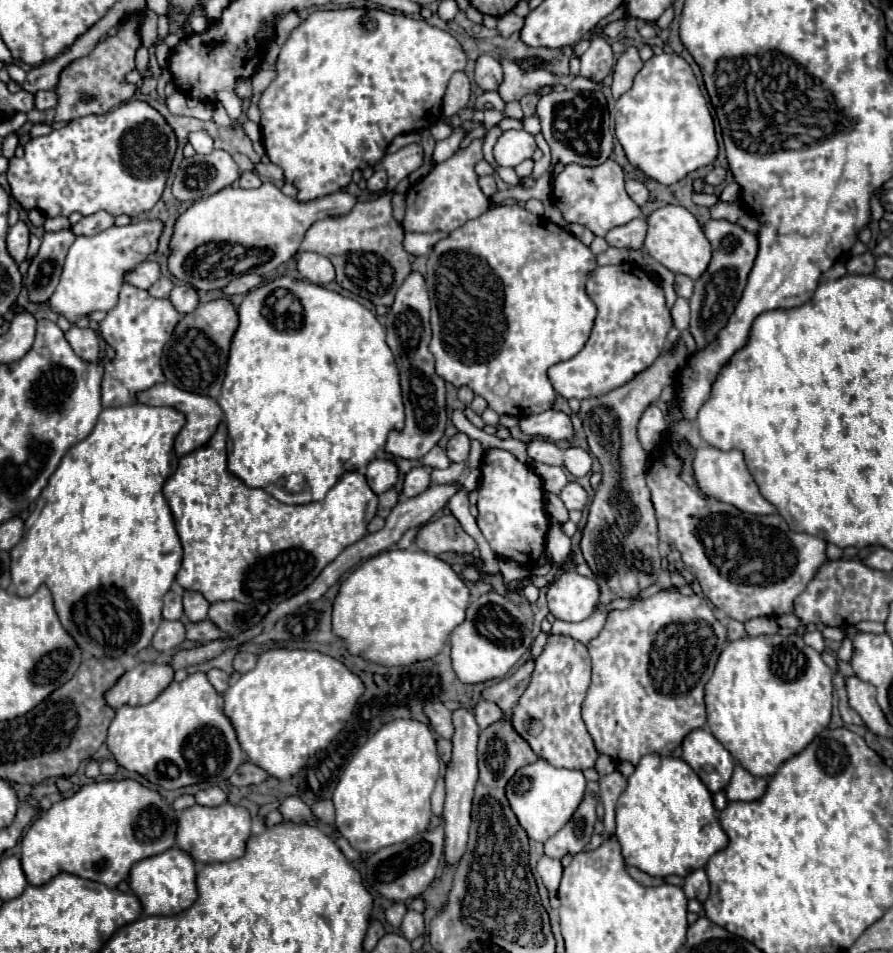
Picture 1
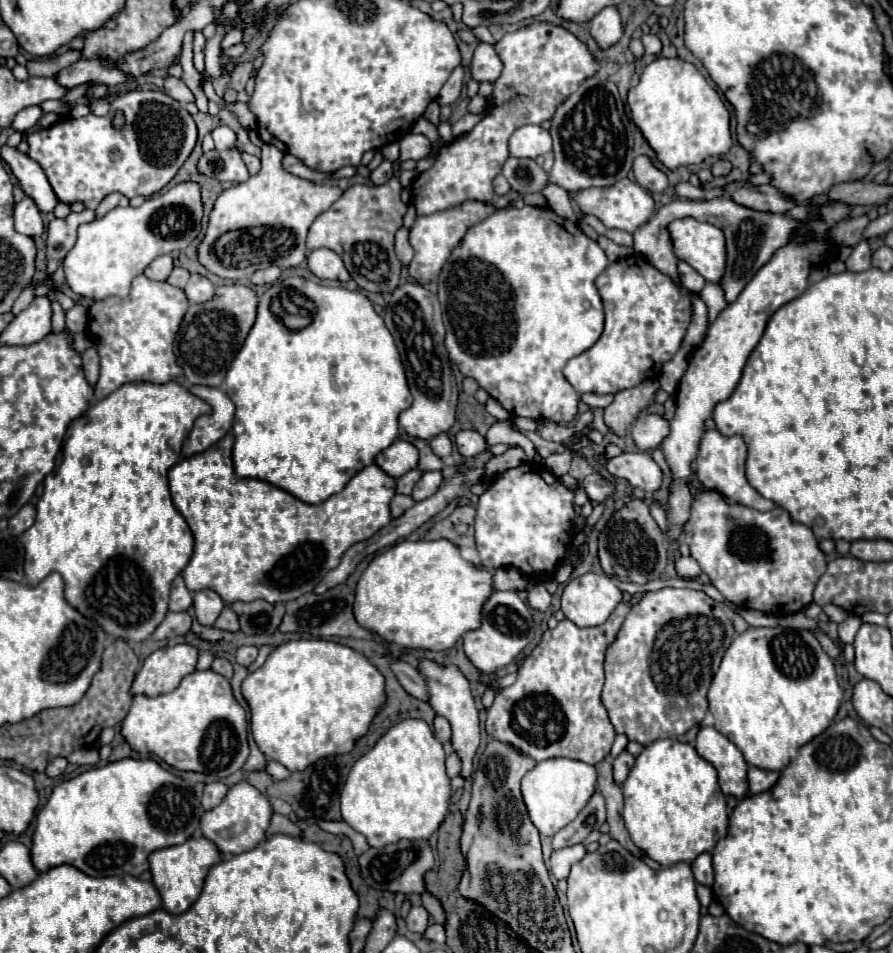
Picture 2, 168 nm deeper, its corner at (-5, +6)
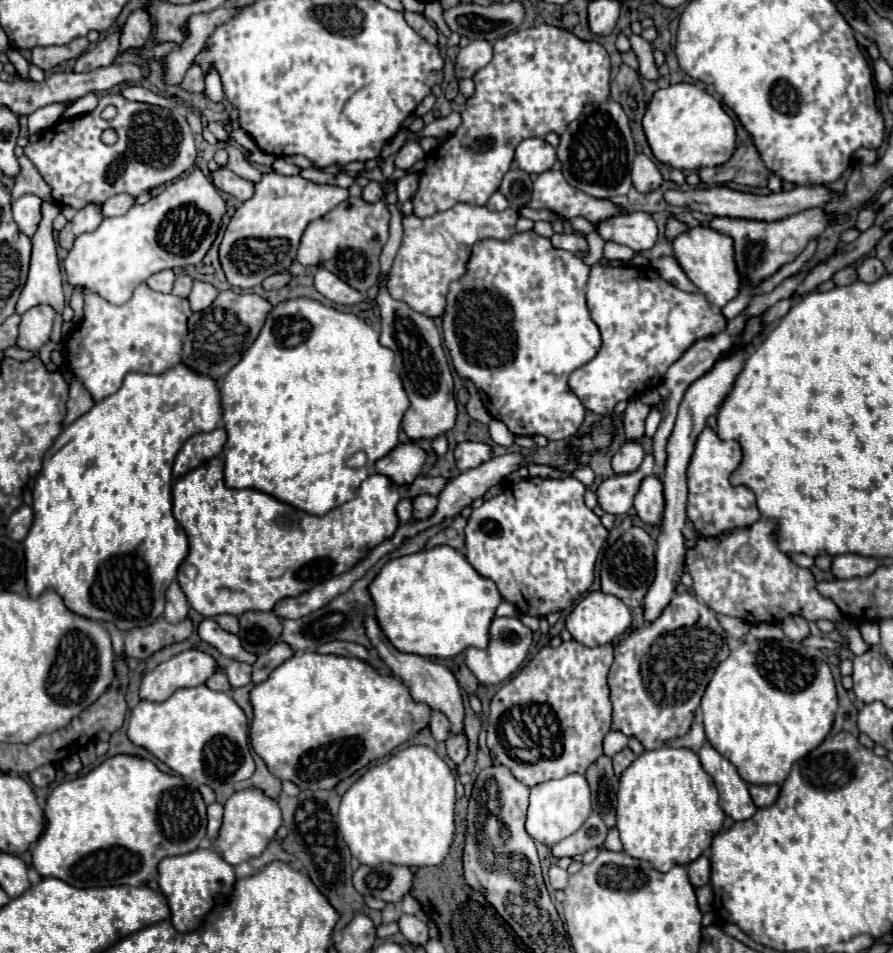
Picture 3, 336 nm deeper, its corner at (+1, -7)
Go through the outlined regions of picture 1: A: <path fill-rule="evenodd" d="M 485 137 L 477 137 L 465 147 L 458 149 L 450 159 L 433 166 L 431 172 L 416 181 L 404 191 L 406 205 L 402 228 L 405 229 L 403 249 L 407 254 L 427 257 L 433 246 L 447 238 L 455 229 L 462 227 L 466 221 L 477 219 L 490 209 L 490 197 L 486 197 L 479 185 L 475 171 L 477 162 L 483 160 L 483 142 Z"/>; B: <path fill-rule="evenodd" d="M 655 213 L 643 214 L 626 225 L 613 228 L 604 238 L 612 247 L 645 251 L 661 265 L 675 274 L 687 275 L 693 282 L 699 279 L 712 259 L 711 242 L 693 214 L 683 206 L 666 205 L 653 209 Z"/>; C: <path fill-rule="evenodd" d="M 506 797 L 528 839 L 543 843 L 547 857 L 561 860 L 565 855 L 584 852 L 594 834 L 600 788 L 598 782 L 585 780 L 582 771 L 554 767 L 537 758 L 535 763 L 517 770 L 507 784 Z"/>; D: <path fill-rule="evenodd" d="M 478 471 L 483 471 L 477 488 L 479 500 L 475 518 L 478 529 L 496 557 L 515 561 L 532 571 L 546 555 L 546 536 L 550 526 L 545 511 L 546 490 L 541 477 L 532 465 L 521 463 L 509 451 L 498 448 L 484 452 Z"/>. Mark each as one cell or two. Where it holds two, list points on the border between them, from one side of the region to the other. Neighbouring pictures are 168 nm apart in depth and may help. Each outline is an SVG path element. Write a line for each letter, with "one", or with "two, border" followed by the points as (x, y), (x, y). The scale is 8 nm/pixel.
A: two, border (406, 232), (443, 230), (450, 233)
B: two, border (646, 215), (647, 229), (643, 241), (644, 250)
C: two, border (587, 781), (578, 807), (567, 822), (544, 844)
D: one

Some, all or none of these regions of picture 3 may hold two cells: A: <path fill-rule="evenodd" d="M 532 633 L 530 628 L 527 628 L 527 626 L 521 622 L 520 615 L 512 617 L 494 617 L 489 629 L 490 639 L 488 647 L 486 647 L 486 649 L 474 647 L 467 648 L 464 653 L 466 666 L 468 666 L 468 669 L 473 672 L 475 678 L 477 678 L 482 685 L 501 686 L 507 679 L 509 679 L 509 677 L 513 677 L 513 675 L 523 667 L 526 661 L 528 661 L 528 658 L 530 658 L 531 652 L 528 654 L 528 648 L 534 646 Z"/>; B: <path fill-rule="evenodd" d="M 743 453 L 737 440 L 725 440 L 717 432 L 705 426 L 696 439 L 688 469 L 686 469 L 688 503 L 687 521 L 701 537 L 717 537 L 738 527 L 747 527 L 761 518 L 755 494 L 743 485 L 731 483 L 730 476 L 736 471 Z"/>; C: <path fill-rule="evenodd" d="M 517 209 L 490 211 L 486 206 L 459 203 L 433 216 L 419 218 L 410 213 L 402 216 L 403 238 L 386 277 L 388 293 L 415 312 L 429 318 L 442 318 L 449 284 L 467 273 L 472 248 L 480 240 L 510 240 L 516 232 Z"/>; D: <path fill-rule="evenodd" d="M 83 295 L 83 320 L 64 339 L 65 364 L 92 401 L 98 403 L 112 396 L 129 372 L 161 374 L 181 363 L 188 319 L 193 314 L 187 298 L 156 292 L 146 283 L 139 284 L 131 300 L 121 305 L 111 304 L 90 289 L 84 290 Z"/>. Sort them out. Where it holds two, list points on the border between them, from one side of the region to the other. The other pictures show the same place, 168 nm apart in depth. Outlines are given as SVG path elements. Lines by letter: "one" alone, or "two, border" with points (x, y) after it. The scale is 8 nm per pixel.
A: one
B: one
C: one
D: one

